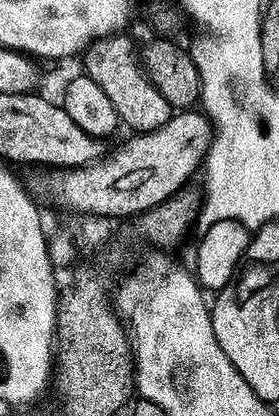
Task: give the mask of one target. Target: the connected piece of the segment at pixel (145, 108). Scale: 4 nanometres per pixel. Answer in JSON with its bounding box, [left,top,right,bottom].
[83,34,173,134]

